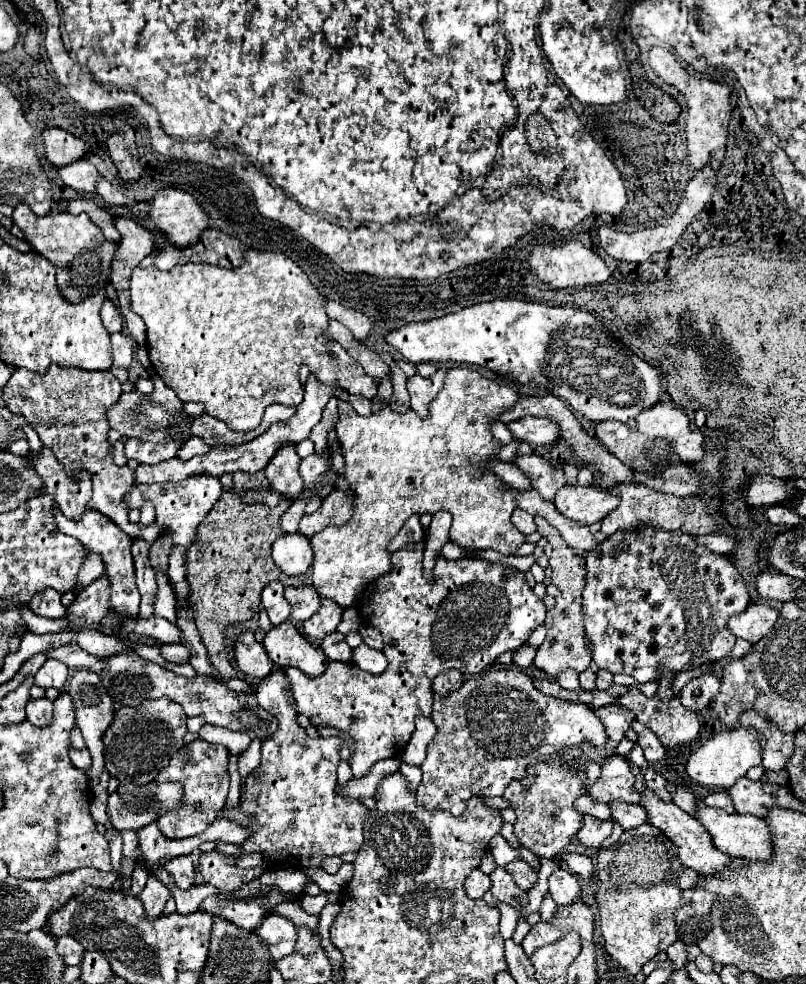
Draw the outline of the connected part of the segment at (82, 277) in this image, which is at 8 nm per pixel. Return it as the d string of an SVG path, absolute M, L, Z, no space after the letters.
M26 203L14 207L12 213L14 223L22 229L24 241L32 245L32 249L44 255L58 271L58 291L70 299L70 303L84 301L84 297L96 295L100 289L110 287L110 271L112 271L112 255L116 253L116 243L108 241L100 227L96 227L88 215L70 215L70 213L48 213L38 217L28 209Z

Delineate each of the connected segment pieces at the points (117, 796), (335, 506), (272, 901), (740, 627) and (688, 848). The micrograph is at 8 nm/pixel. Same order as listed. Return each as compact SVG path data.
M154 781L148 785L136 785L136 783L126 783L120 785L108 799L108 817L110 823L122 831L122 829L140 829L148 823L154 823L154 819L158 819L160 815L164 815L166 811L174 811L182 805L182 787L176 783L164 783L164 785L156 785Z
M332 491L326 499L324 505L310 513L304 515L300 521L298 531L306 537L312 537L314 533L322 531L328 525L344 525L352 517L352 495L346 491Z
M268 889L266 897L260 899L246 899L246 901L224 901L220 897L206 897L200 905L200 909L204 909L206 913L214 915L214 917L222 917L228 919L230 923L254 931L256 927L260 927L260 921L264 919L264 915L268 913L270 907L274 907L280 901L286 899L298 899L294 895L284 895L276 889Z
M752 603L740 615L732 615L728 619L728 629L750 643L760 641L778 619L778 611L768 603Z
M632 765L632 771L636 773L636 785L634 785L634 789L638 789L640 793L644 793L640 805L646 807L648 817L650 817L650 823L652 823L654 827L658 827L660 831L664 831L664 833L674 841L674 845L678 847L678 857L680 857L680 861L682 861L684 867L694 869L694 871L700 873L702 877L712 877L712 875L724 871L726 867L732 867L734 861L740 859L740 857L732 857L732 855L728 855L728 853L724 853L724 851L716 851L712 839L708 837L708 833L704 831L704 827L700 825L700 821L698 821L696 817L692 817L690 813L682 811L682 809L680 809L678 805L674 805L672 801L670 801L670 803L668 803L668 801L662 803L662 801L646 787L644 777L640 775L640 769L638 769L636 765Z

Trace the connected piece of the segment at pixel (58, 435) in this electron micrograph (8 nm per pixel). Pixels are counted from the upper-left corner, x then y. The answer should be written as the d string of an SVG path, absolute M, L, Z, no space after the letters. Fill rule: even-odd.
M58 365L48 367L44 375L32 373L28 369L16 369L8 383L4 385L4 401L12 413L20 413L26 421L36 429L40 441L50 447L56 459L66 467L72 475L72 463L82 463L84 469L92 475L92 499L88 509L100 511L110 517L116 525L120 525L130 537L139 537L153 543L161 531L155 523L147 527L128 523L128 503L124 503L124 495L134 485L134 471L128 467L116 467L112 461L112 445L108 443L108 407L120 397L120 381L108 371L108 379L100 371L84 371L84 369L64 369ZM58 383L78 383L78 385L58 385Z

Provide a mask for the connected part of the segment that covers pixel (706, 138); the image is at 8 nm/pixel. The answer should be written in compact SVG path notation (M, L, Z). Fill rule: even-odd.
M652 47L650 49L650 67L670 85L674 85L688 101L688 119L686 119L686 137L688 137L688 161L694 169L702 169L712 165L714 169L720 167L726 141L728 141L728 123L730 123L730 87L726 83L698 79L690 75L676 55L666 47Z

